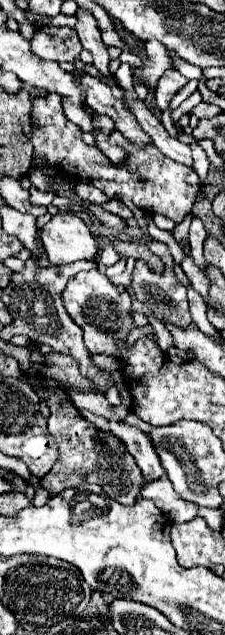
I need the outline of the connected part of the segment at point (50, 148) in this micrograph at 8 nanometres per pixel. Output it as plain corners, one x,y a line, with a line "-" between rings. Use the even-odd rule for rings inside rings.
56,94
36,96
32,100
32,146
34,146
34,158
32,164
44,164
44,168
58,168
68,174
74,182
86,182
96,188
100,188
108,198
124,196
134,202
140,210
148,214
164,214
166,218
180,224
184,216
192,210
192,204
196,202
196,194
200,188
198,174
182,164
176,164
174,160
166,158
154,144
146,144
144,148
136,148
134,144
128,144
120,132
112,132
112,144
120,144
128,152
128,168
112,168
108,164
108,158
92,144
88,146
82,140
80,128
76,128
66,116
62,108
62,100

